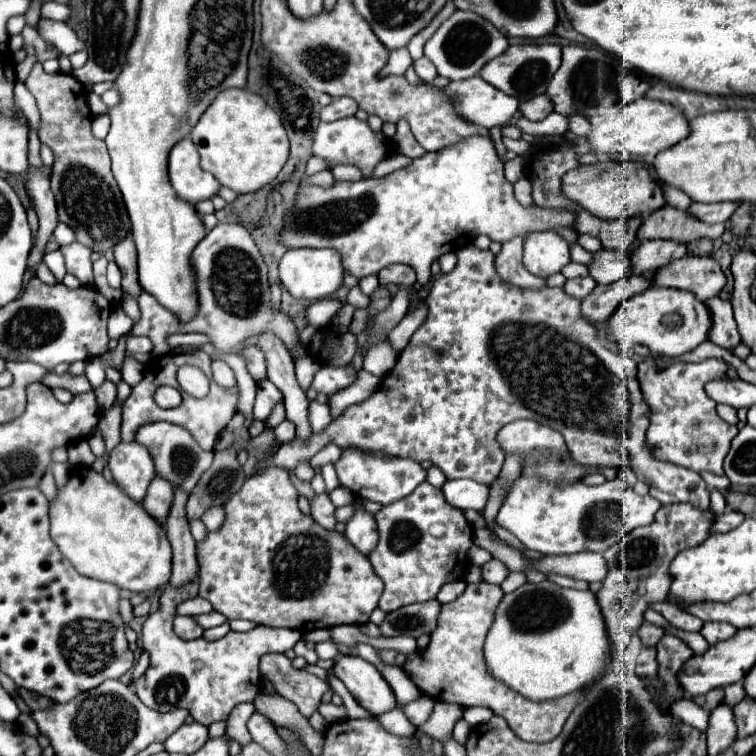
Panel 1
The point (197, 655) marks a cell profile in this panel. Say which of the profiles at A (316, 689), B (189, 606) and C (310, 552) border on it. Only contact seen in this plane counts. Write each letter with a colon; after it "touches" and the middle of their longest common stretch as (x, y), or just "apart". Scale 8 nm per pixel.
A: touches (261, 657)
B: touches (181, 602)
C: touches (280, 627)

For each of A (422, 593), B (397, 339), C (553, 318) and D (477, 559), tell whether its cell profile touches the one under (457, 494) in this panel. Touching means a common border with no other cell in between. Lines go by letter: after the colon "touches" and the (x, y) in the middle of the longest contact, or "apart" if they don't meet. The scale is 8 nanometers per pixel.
A: touches (450, 503)
B: apart
C: touches (469, 479)
D: apart

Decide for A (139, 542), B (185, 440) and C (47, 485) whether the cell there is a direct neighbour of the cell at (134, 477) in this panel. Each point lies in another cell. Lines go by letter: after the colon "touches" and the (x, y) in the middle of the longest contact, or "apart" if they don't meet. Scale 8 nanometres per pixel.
A: touches (126, 493)
B: touches (148, 453)
C: apart

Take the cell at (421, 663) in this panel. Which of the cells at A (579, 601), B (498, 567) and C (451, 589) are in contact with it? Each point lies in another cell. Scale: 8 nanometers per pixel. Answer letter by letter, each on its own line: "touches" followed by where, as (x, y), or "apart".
A: touches (504, 683)
B: touches (491, 583)
C: touches (457, 597)

